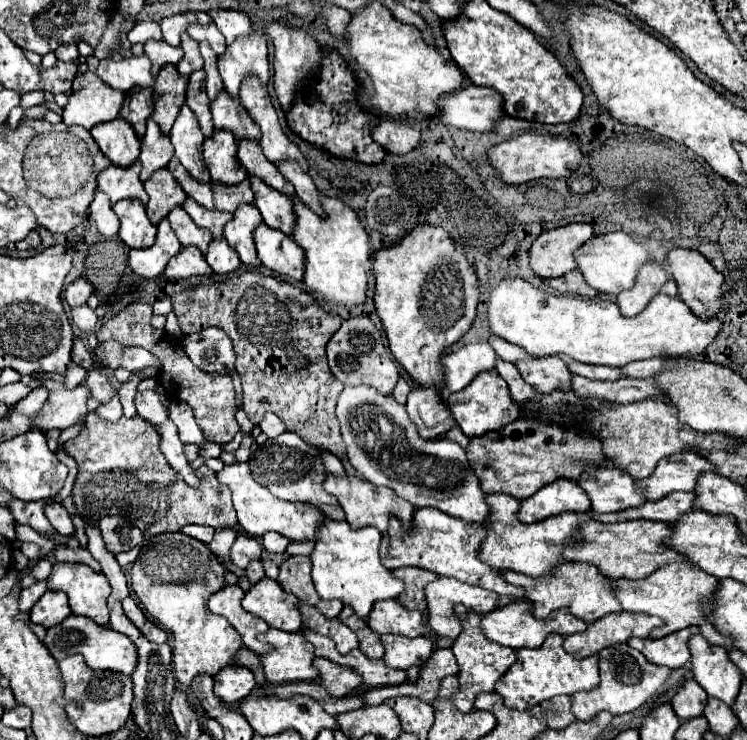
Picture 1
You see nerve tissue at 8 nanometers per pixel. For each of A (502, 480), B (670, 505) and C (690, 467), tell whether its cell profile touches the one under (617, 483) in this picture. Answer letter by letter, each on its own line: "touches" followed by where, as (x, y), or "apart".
A: touches (592, 466)
B: touches (619, 510)
C: touches (642, 489)

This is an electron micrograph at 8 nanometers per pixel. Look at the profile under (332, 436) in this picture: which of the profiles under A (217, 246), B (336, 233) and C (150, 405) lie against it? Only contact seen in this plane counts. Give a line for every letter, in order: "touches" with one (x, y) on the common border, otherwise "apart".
A: touches (227, 274)
B: touches (310, 292)
C: apart

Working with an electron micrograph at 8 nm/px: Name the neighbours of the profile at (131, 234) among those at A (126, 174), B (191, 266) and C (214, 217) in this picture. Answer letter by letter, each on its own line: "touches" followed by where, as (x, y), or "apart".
A: touches (130, 198)
B: apart
C: apart

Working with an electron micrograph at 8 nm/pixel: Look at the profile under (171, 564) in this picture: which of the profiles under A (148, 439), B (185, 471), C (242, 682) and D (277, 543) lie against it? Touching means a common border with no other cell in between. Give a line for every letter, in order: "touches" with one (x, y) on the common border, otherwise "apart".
A: touches (166, 531)
B: apart
C: touches (221, 668)
D: apart

